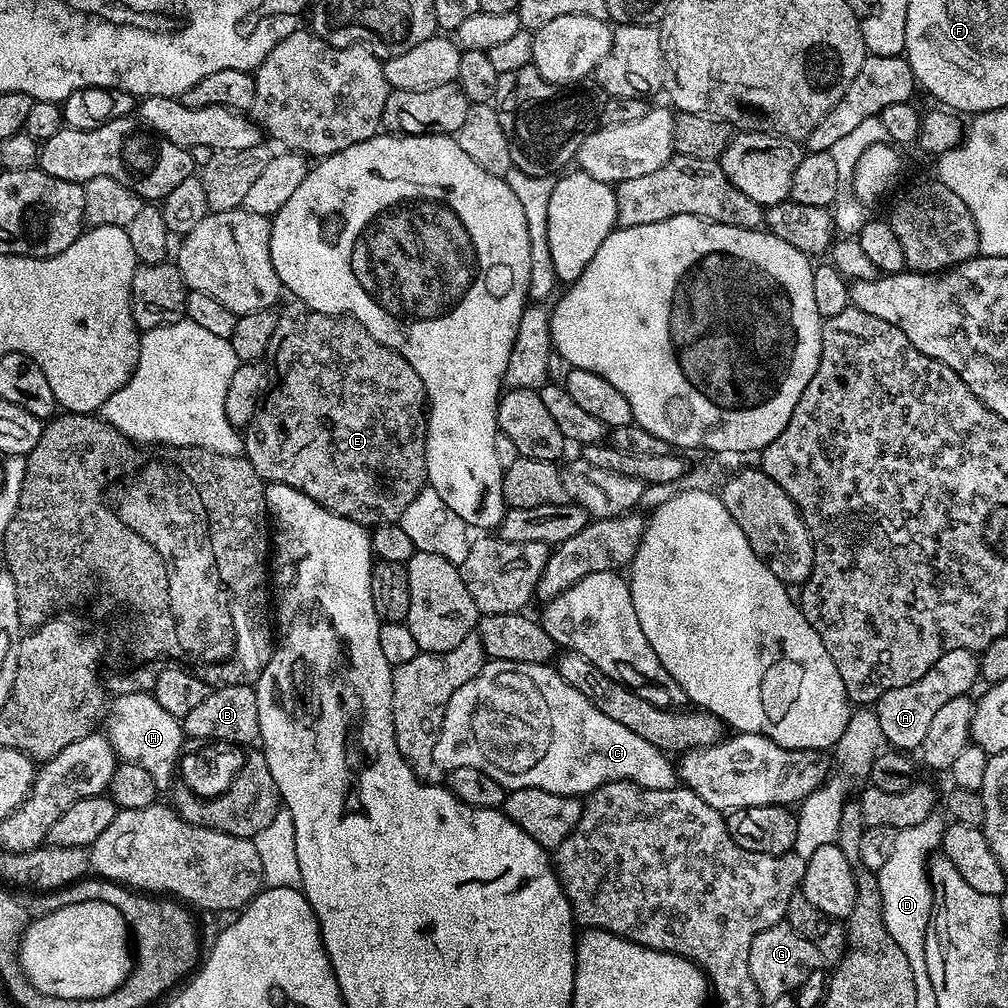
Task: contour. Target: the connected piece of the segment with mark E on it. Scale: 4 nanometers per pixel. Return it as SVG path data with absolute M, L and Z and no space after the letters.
M291 302L279 309L278 326L274 326L274 338L270 338L270 346L266 353L267 363L270 365L270 387L265 391L260 407L252 416L252 421L243 429L243 455L254 466L260 479L268 484L285 484L302 494L306 498L314 498L318 506L338 514L342 518L350 518L354 522L365 526L377 524L395 524L400 519L402 510L414 502L414 498L426 486L428 471L426 470L426 434L428 433L428 395L424 389L422 378L418 378L414 366L402 358L394 350L382 346L352 316L331 316L322 314L310 306L299 302Z

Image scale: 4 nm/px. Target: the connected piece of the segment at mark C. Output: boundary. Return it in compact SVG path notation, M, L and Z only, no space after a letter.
M489 659L484 665L484 669L466 686L454 690L454 698L446 706L446 714L442 722L442 730L438 734L438 742L434 746L433 765L437 769L451 770L458 766L474 766L474 770L482 770L482 774L490 774L494 782L498 782L506 790L514 788L541 788L550 794L562 794L563 796L575 796L577 798L587 797L593 792L597 792L603 784L609 784L615 780L628 780L632 784L637 784L650 790L666 790L677 787L678 772L670 761L669 753L658 750L658 746L650 746L646 738L641 738L639 734L634 734L634 730L626 730L626 726L621 726L619 722L614 722L614 718L609 718L607 714L602 714L586 694L578 694L570 682L566 682L558 673L555 667L548 664L531 665L529 662L514 662Z

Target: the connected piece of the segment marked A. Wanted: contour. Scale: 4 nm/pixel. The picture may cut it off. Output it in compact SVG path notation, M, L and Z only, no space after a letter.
M959 648L942 654L942 658L938 658L938 662L934 662L934 666L930 666L930 670L922 674L922 678L918 678L918 682L886 690L886 694L882 694L876 701L874 709L887 743L896 750L919 749L922 738L926 738L934 714L938 714L939 708L946 706L950 698L968 696L972 683L978 680L979 676L980 662L977 653Z

